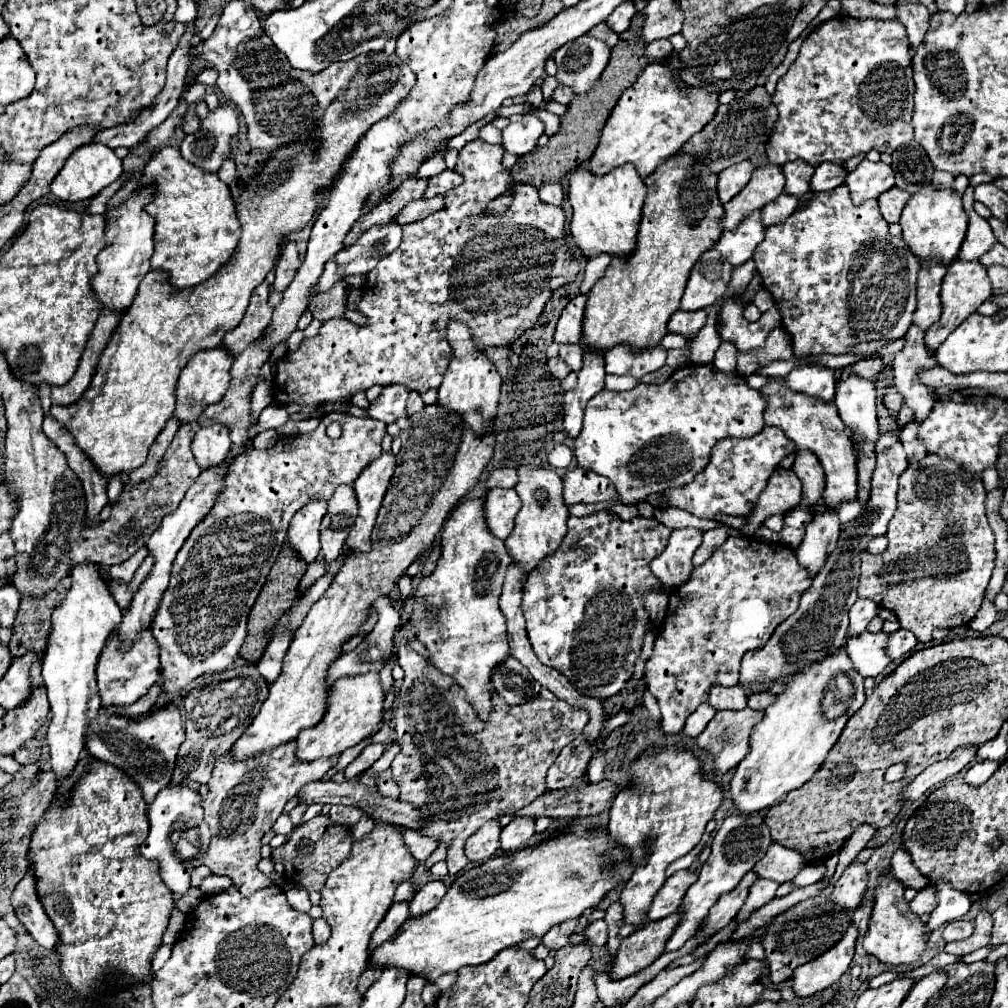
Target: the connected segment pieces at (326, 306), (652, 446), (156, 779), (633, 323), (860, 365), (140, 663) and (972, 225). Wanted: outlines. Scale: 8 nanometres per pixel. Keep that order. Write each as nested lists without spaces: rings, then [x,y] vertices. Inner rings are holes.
[[[338,282],[332,290],[328,290],[328,294],[314,296],[308,308],[312,316],[320,322],[326,322],[330,318],[342,318],[346,312],[346,294],[348,294],[346,282]]]
[[[688,364],[688,366],[682,366],[678,368],[664,384],[638,384],[636,388],[628,390],[628,392],[610,392],[610,390],[602,390],[598,392],[586,406],[586,412],[584,412],[584,426],[578,434],[578,438],[574,440],[574,456],[578,460],[578,466],[584,468],[584,470],[592,470],[600,476],[606,476],[616,492],[618,492],[618,498],[616,502],[620,504],[626,504],[626,506],[632,506],[632,504],[638,504],[642,502],[644,498],[648,498],[650,494],[656,494],[656,492],[664,492],[666,488],[676,488],[676,486],[684,486],[688,484],[696,474],[698,470],[704,468],[704,462],[708,462],[708,454],[712,450],[712,442],[718,442],[720,438],[748,438],[752,434],[758,434],[762,428],[764,428],[764,408],[766,408],[766,396],[760,392],[760,390],[754,390],[746,384],[746,378],[736,374],[736,372],[722,372],[718,368],[714,368],[712,364]]]
[[[174,704],[164,710],[154,712],[152,716],[130,720],[126,716],[116,716],[110,712],[102,712],[96,722],[92,722],[92,730],[88,730],[86,750],[102,762],[116,766],[126,772],[142,790],[146,804],[152,804],[156,794],[168,786],[174,770],[174,760],[180,744],[184,742],[184,728],[180,720],[180,712]]]
[[[678,154],[668,158],[660,168],[656,168],[650,176],[644,178],[644,184],[648,186],[648,194],[642,208],[636,248],[628,258],[622,256],[612,258],[604,278],[600,278],[588,292],[588,302],[582,322],[584,348],[606,354],[616,344],[624,344],[640,352],[640,350],[652,350],[662,342],[662,338],[668,332],[666,324],[670,316],[678,310],[692,266],[698,262],[698,258],[704,252],[714,248],[714,244],[722,234],[718,220],[722,218],[724,208],[716,198],[716,178],[718,176],[708,172],[708,168],[702,162],[694,162],[692,158]]]
[[[870,358],[870,360],[858,360],[858,362],[854,362],[854,364],[850,364],[850,366],[846,366],[848,370],[852,370],[854,374],[858,374],[860,378],[866,378],[866,380],[870,380],[870,378],[874,378],[880,370],[884,370],[884,360],[882,358]]]
[[[146,630],[136,644],[128,652],[120,652],[118,644],[112,640],[100,654],[98,658],[98,694],[102,700],[102,706],[114,706],[114,708],[126,708],[134,704],[142,694],[148,692],[148,688],[156,682],[160,672],[160,662],[158,662],[158,644],[152,638],[152,632]],[[118,674],[126,674],[126,680],[120,680]]]
[[[968,186],[968,190],[966,190],[962,200],[964,200],[964,210],[968,214],[968,232],[966,232],[966,238],[962,242],[958,258],[962,258],[962,260],[978,260],[998,240],[992,234],[992,228],[988,226],[988,222],[982,216],[978,216],[974,212],[974,208],[972,208],[972,204],[974,204],[974,188]]]

